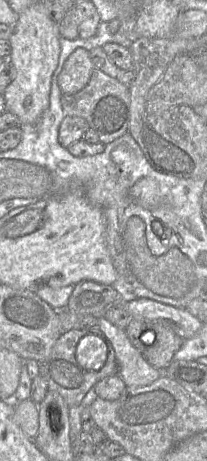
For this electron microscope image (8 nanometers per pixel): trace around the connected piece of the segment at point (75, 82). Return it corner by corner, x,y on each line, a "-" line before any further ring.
75,49
65,61
58,77
62,94
72,95
81,91
88,84
93,69
89,51

